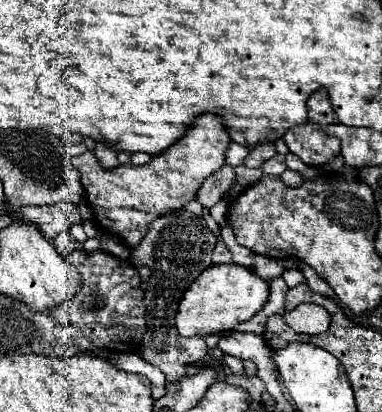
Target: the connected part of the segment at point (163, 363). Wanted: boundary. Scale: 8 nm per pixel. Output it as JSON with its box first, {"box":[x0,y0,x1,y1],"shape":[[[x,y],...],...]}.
{"box":[130,212,216,384],"shape":[[[178,212],[166,214],[162,218],[156,218],[150,224],[148,234],[142,238],[140,246],[132,250],[130,260],[136,266],[150,268],[150,280],[148,280],[148,292],[144,296],[146,300],[146,334],[142,336],[142,358],[154,366],[158,366],[164,376],[166,384],[176,384],[186,376],[186,366],[198,364],[208,348],[204,344],[202,336],[184,338],[174,328],[174,316],[178,310],[178,302],[182,300],[186,288],[208,268],[212,266],[212,250],[216,246],[216,238],[206,228],[204,218],[184,218]]]}

